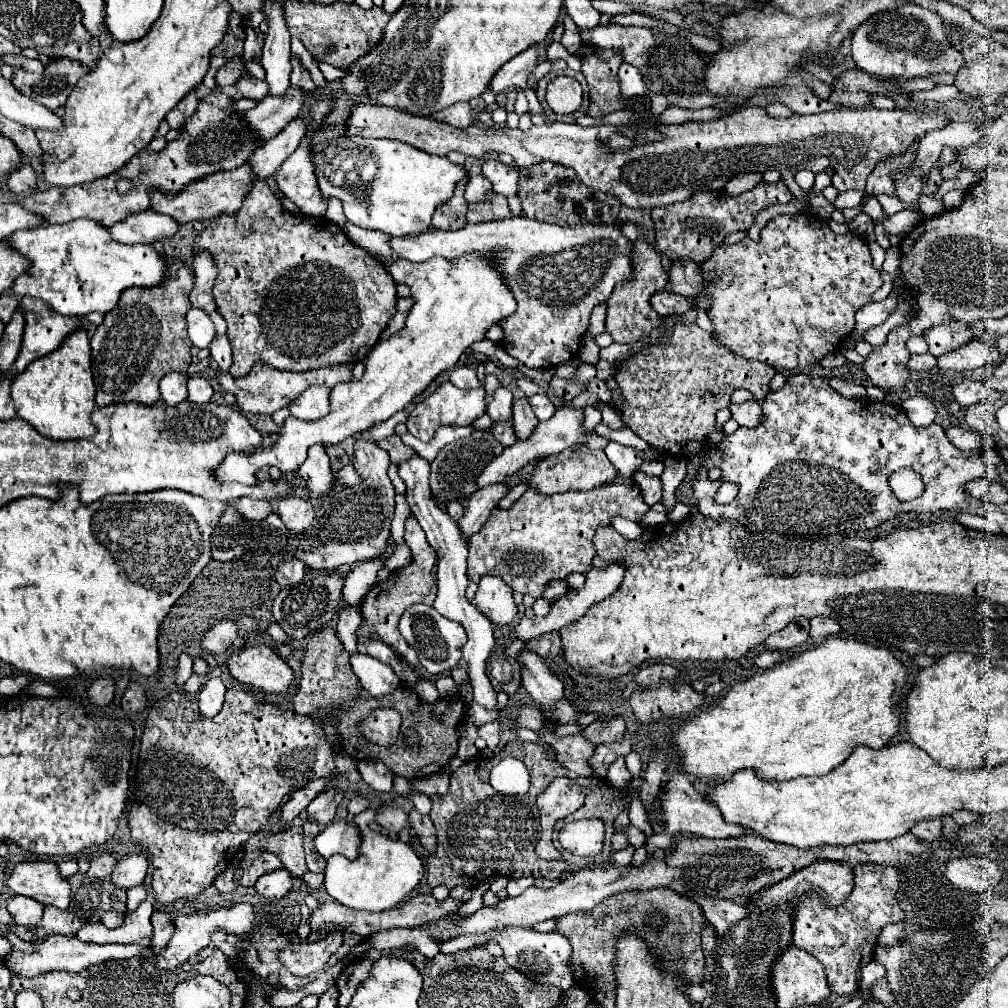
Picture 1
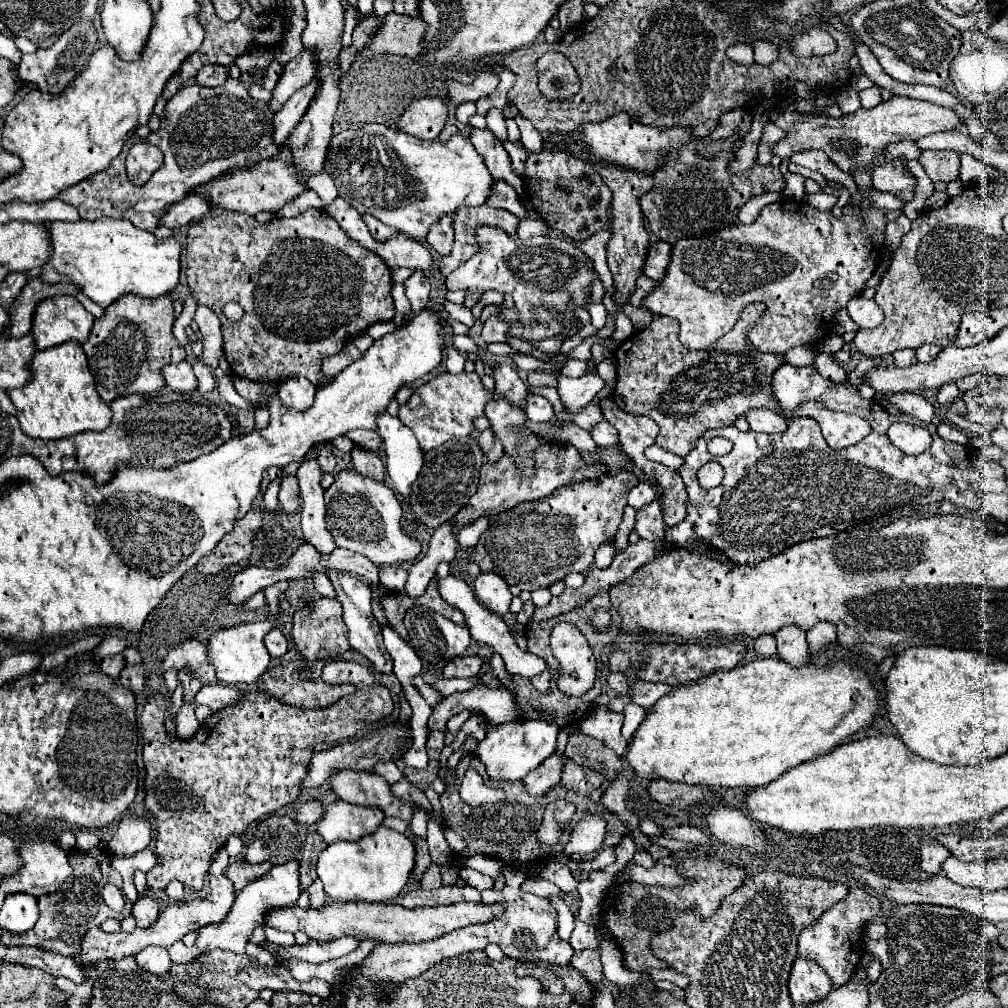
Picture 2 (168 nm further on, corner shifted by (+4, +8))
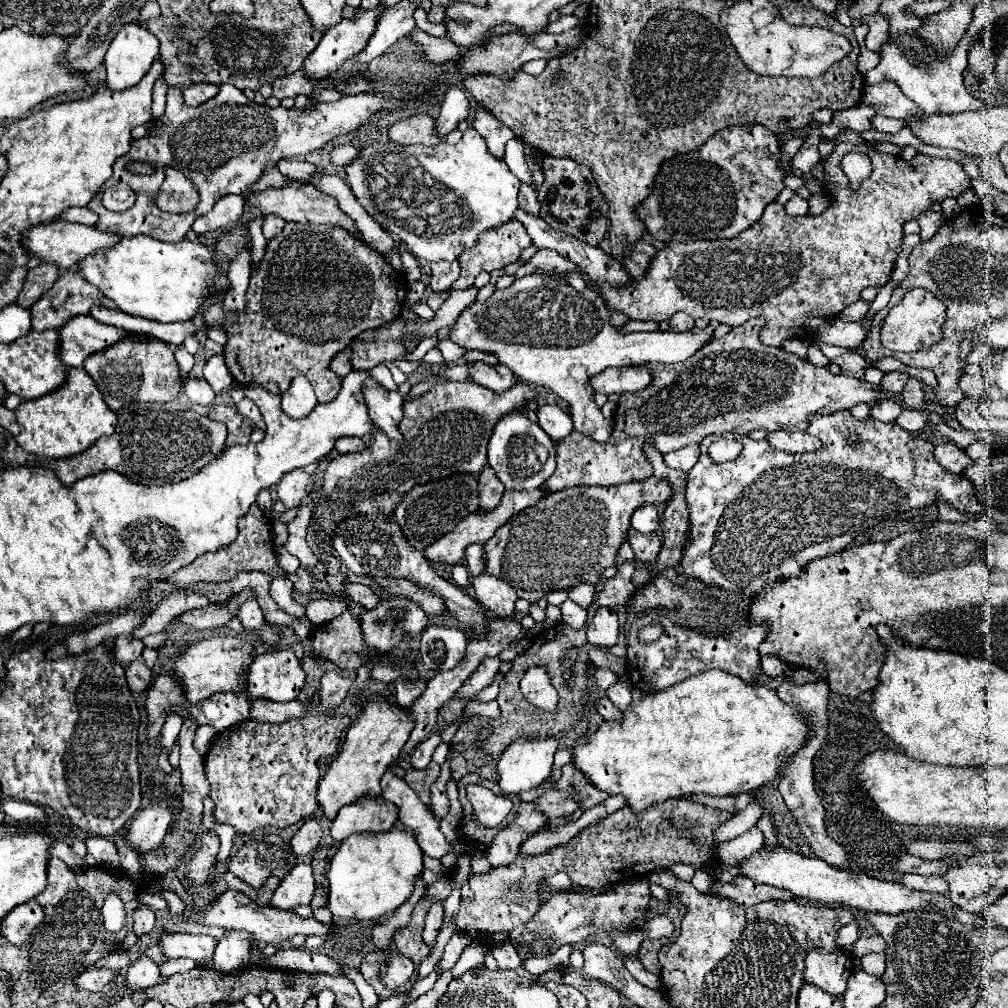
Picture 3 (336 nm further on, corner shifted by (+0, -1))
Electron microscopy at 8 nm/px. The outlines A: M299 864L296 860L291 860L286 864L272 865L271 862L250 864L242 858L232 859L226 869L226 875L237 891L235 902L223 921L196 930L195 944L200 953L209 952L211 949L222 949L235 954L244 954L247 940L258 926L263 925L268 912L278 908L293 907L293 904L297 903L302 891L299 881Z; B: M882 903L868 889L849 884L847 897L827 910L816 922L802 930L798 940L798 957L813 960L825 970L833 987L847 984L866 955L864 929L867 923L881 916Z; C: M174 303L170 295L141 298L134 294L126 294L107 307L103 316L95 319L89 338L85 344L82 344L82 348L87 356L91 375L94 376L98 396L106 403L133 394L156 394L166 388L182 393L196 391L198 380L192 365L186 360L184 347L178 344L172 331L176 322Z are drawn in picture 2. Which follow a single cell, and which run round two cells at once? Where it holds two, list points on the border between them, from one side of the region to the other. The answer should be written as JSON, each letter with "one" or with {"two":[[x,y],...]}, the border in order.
{"A":{"two":[[272,865],[263,875],[251,880],[237,892]]},"B":"one","C":{"two":[[185,359],[168,363],[161,370],[167,387]]}}

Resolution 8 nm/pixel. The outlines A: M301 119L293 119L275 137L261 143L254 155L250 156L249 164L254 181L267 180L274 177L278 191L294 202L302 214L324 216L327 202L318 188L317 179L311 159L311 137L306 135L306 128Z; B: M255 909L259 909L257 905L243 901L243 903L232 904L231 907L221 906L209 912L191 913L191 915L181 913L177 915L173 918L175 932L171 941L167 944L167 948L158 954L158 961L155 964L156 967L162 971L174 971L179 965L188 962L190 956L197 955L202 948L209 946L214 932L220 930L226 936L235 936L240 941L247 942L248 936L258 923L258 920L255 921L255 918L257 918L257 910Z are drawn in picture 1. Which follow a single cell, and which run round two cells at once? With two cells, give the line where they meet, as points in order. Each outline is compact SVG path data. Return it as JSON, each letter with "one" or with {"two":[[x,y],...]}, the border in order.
{"A":{"two":[[306,136],[300,140],[296,148],[280,164],[274,176]]},"B":"one"}

